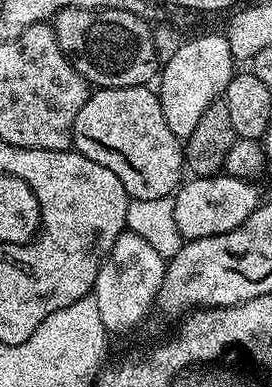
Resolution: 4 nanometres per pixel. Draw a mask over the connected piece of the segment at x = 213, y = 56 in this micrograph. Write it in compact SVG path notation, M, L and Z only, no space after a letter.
M218 31L217 33L207 32L204 36L193 37L192 40L191 37L184 39L181 50L177 50L177 54L173 54L173 58L169 58L169 62L162 65L161 75L157 80L161 114L165 114L165 123L169 125L169 130L173 130L173 134L180 138L193 134L193 130L197 130L197 122L201 122L201 116L205 114L205 110L209 110L211 103L220 99L227 91L229 82L234 78L236 71L236 58L223 34Z

